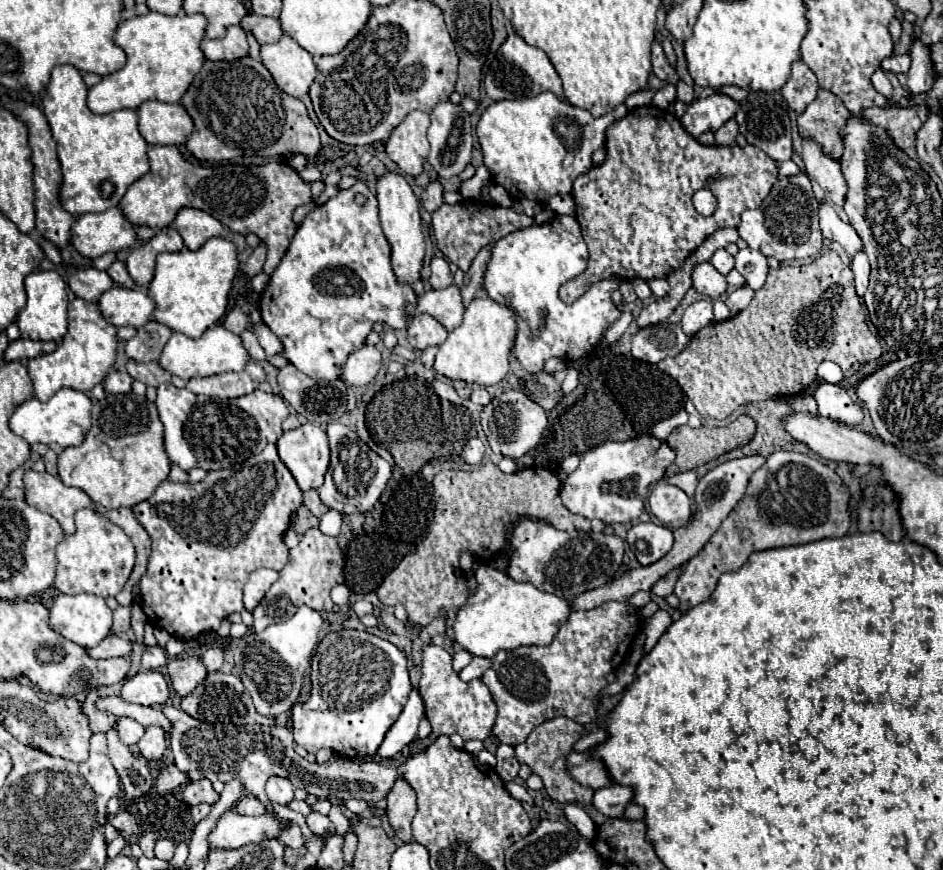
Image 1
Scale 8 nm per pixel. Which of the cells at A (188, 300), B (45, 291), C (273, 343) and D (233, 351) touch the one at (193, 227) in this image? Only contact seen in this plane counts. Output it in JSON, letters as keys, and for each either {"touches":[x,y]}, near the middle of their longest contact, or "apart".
{"A":{"touches":[204,243]},"B":"apart","C":"apart","D":"apart"}

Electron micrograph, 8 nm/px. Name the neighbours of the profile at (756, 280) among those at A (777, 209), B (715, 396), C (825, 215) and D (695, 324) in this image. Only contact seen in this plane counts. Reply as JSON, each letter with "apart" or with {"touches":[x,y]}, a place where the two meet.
{"A":{"touches":[757,251]},"B":{"touches":[764,281]},"C":"apart","D":"apart"}

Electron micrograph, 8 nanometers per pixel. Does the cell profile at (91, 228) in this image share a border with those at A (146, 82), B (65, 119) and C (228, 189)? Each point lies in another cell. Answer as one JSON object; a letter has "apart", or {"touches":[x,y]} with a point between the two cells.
{"A":"apart","B":{"touches":[98,212]},"C":{"touches":[126,216]}}

